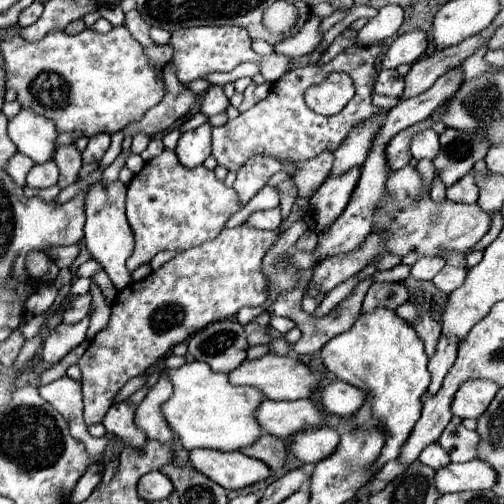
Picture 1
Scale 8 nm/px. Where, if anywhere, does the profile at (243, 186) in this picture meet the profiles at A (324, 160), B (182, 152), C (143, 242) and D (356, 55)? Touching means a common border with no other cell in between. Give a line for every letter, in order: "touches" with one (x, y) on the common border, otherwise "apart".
A: touches (289, 163)
B: apart
C: touches (237, 195)
D: touches (258, 154)

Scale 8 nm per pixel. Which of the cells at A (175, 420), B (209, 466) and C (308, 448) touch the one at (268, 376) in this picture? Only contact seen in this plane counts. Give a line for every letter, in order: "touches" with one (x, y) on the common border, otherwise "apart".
A: touches (245, 385)
B: apart
C: apart

